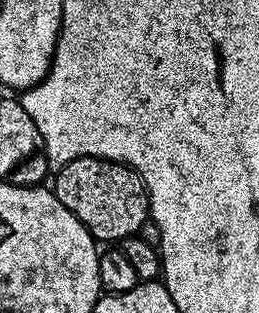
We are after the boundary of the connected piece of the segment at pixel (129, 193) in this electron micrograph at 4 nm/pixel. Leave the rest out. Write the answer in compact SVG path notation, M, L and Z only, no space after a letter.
M76 157L56 170L57 182L51 185L59 203L87 227L98 242L120 243L141 232L141 224L149 217L149 194L137 170L120 161L104 161L101 157Z

